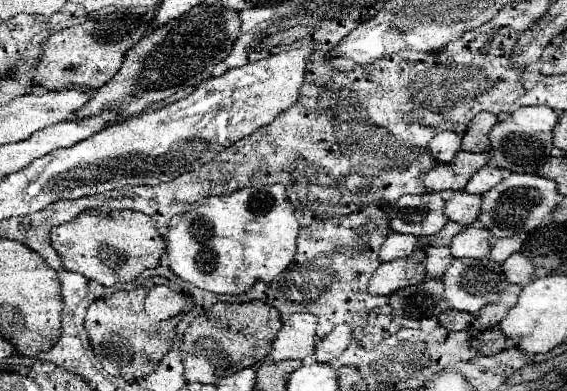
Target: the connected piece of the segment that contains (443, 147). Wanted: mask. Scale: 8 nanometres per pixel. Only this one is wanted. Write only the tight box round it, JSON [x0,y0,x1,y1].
[429,131,461,163]

